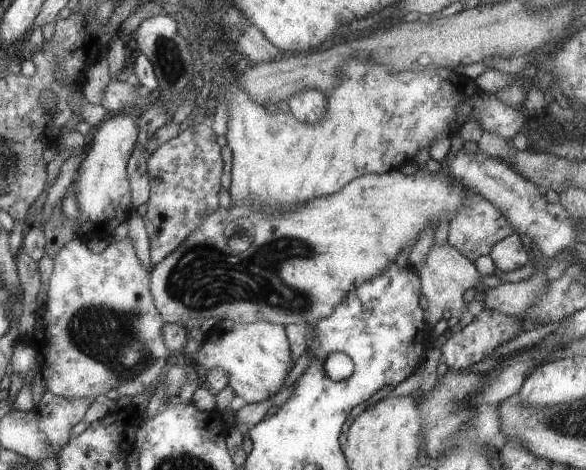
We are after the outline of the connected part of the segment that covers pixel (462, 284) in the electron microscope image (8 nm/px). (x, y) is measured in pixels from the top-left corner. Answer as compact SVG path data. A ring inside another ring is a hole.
M447 242L441 246L431 247L418 277L422 286L422 295L429 302L429 307L424 311L424 319L431 328L435 328L435 325L443 320L443 315L447 311L455 318L467 312L465 292L471 288L479 289L482 285L482 276L474 263L463 256L461 251L450 247Z

